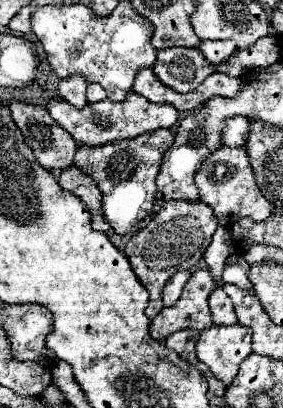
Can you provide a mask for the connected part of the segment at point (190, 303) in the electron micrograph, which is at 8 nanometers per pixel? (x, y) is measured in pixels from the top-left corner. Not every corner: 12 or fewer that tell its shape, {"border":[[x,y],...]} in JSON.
{"border":[[196,270],[174,306],[150,322],[150,338],[162,342],[184,328],[212,324],[208,296],[216,282]]}

